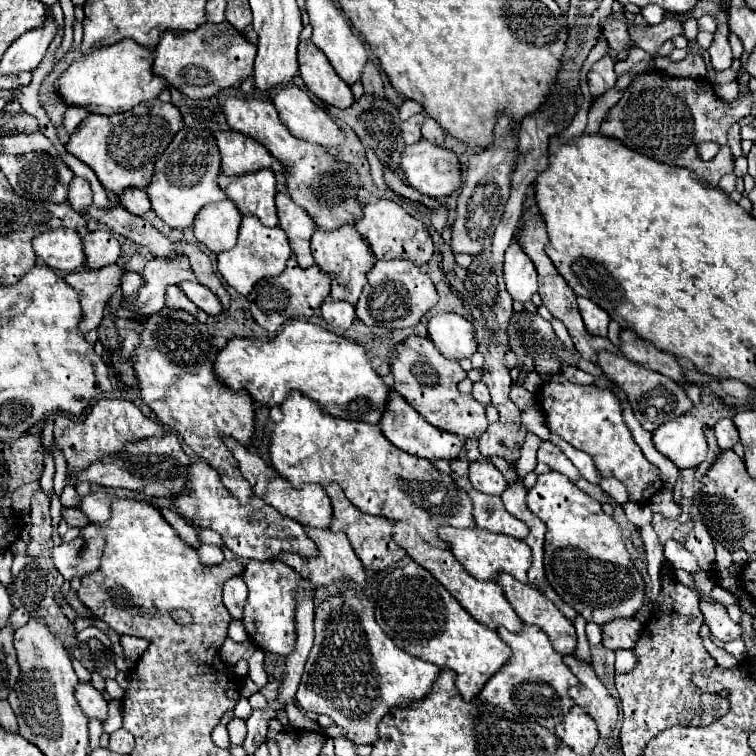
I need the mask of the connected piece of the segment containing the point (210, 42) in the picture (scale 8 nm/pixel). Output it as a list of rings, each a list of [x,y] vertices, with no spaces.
[[[202,24],[192,32],[164,32],[156,46],[154,74],[166,78],[166,82],[178,88],[188,98],[210,98],[224,88],[238,88],[252,76],[256,58],[256,46],[244,38],[242,32],[222,24]]]

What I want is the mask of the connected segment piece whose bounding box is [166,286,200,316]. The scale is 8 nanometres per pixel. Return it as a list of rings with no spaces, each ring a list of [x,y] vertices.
[[[168,286],[168,292],[166,292],[166,306],[168,308],[176,308],[176,310],[184,310],[192,316],[198,316],[198,308],[184,296],[184,292],[178,288],[178,286]]]

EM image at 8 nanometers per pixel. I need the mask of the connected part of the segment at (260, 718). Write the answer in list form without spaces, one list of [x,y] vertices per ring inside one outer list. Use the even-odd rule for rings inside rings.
[[[268,706],[266,710],[254,710],[252,716],[248,718],[248,736],[244,740],[244,748],[248,754],[254,754],[256,748],[266,742],[266,732],[268,732],[268,720],[274,718],[274,708]]]

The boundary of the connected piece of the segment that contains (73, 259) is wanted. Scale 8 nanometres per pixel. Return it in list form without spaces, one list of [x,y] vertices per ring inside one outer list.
[[[56,228],[38,234],[32,240],[36,256],[46,264],[62,272],[74,272],[84,264],[84,250],[78,232],[68,228]]]

